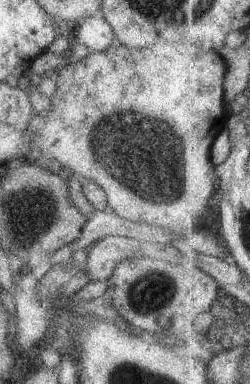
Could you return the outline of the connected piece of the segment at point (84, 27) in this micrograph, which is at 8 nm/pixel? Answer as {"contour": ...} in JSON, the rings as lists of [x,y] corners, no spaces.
{"contour":[[[100,16],[85,18],[79,24],[75,37],[90,53],[106,50],[116,43],[110,25]]]}

